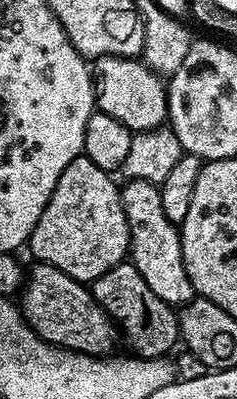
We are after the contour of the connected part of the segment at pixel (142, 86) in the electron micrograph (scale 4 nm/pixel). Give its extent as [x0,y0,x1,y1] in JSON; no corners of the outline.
[92,56,168,133]

